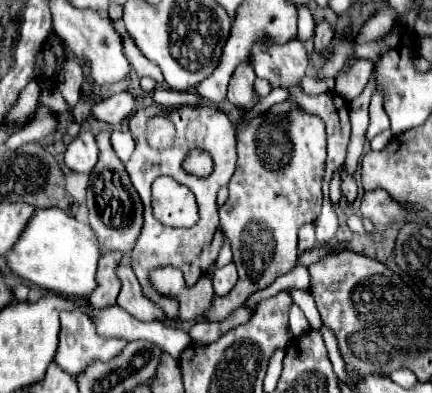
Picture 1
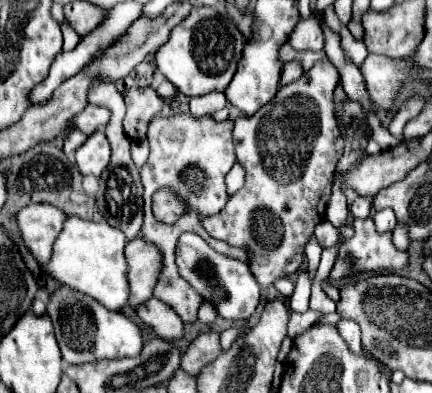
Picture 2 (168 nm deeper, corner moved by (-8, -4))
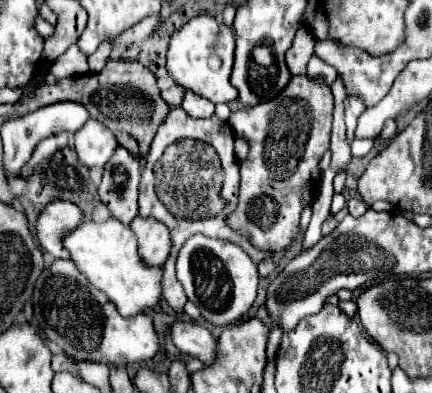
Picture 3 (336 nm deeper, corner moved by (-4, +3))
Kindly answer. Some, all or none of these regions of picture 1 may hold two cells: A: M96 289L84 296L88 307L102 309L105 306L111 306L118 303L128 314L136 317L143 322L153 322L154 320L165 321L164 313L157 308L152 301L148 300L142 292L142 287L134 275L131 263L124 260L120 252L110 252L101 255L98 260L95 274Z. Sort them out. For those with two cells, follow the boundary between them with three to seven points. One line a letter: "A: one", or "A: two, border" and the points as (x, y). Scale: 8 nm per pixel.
A: two, border (123, 260), (114, 268), (114, 273), (120, 282), (119, 292), (116, 297), (117, 302)

